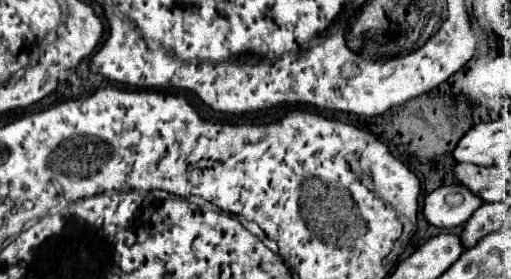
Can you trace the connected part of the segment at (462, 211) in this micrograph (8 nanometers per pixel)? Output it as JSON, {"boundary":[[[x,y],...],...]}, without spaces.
{"boundary":[[[464,185],[438,187],[424,199],[424,217],[436,227],[450,229],[464,225],[480,205],[482,199]]]}

